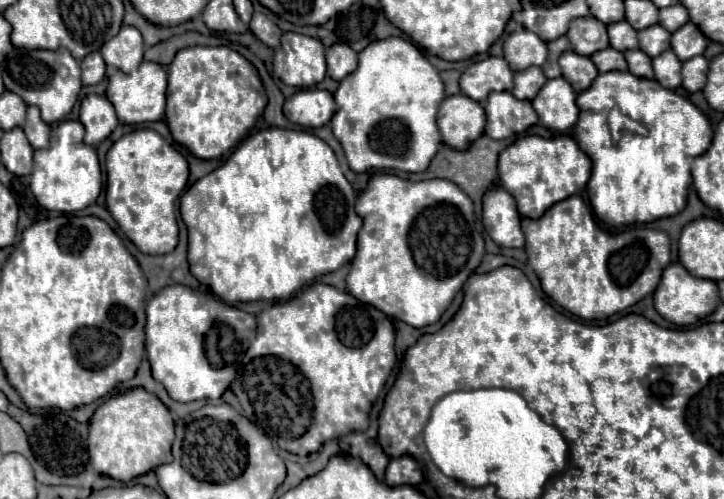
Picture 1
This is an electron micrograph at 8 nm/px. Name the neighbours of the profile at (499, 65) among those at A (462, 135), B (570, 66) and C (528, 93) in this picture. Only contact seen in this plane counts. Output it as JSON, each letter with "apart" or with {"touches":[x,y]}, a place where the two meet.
{"A":{"touches":[471,98]},"B":"apart","C":{"touches":[512,81]}}

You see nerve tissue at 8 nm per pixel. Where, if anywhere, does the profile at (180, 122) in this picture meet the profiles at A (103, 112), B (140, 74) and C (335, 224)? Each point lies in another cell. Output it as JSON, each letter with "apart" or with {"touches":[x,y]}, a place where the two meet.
{"A":"apart","B":{"touches":[164,105]},"C":{"touches":[234,148]}}

